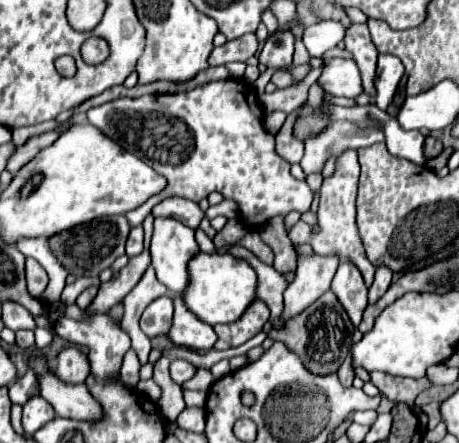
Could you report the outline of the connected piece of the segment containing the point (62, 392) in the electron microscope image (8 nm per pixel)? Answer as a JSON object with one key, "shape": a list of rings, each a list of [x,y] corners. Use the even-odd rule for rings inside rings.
{"shape":[[[30,355],[28,367],[38,375],[40,395],[54,407],[58,417],[92,421],[102,415],[102,407],[90,395],[84,383],[80,385],[62,383],[62,379],[54,375],[54,369],[50,367],[50,361],[46,359],[46,355],[36,355],[36,357]]]}

